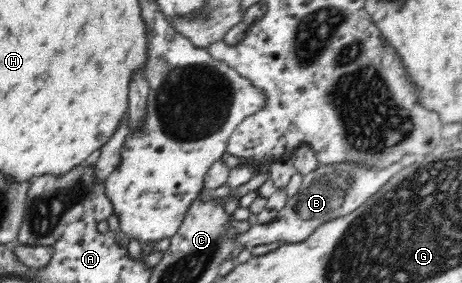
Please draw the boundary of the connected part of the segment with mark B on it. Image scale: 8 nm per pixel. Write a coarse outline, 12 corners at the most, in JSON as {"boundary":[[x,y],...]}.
{"boundary":[[319,165],[271,224],[238,248],[305,242],[354,213],[401,170]]}

